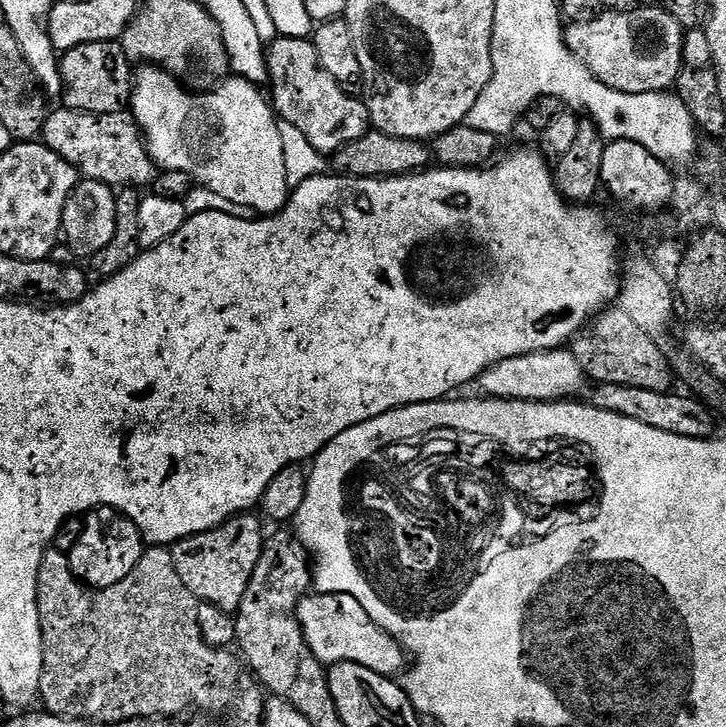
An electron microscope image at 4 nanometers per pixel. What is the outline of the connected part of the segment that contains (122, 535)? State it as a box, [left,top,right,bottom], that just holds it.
[67,508,145,589]

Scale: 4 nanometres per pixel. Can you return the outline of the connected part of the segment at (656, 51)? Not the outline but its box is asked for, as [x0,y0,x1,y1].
[564,6,684,94]

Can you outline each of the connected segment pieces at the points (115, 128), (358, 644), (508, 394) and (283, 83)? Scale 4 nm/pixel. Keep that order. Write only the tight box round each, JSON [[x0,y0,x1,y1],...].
[[42,108,158,186],[294,594,406,678],[478,348,582,404],[266,38,369,154]]

